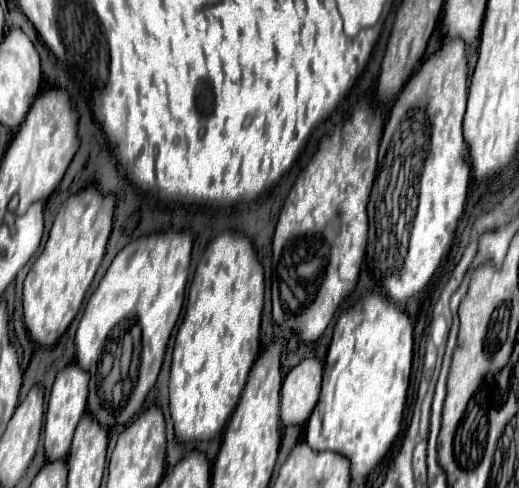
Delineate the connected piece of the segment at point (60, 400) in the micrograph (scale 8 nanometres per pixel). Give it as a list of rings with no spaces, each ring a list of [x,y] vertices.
[[[70,363],[62,371],[58,371],[50,391],[46,419],[44,419],[44,449],[48,459],[56,461],[68,455],[74,429],[86,411],[86,399],[88,399],[88,373],[84,369],[78,369],[78,363]]]

